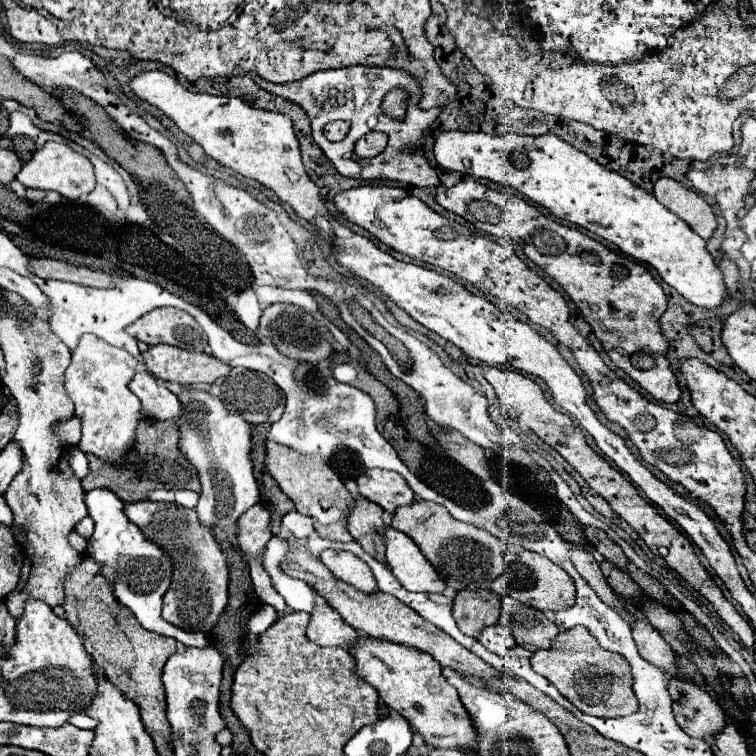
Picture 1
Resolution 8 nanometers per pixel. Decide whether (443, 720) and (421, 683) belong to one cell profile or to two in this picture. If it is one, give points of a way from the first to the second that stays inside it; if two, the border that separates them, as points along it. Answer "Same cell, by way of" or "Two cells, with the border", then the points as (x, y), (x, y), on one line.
Same cell, by way of (429, 703)

